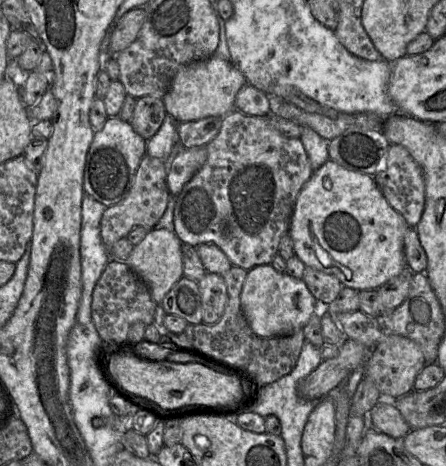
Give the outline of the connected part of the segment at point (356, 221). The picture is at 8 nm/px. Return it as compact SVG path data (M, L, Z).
M328 159L313 171L300 190L293 208L289 234L294 253L305 266L333 275L343 286L361 291L378 289L407 267L404 234L408 227L403 216L390 206L372 176L347 169Z

